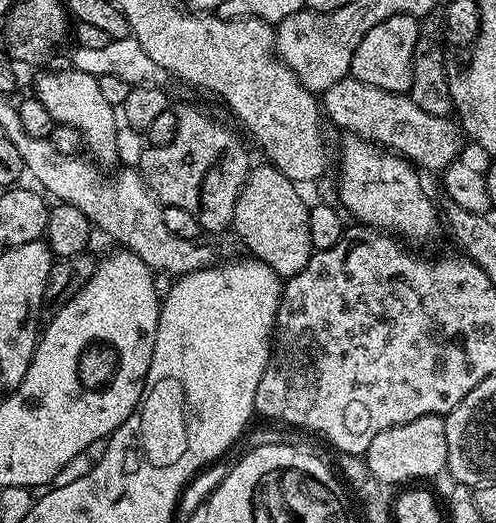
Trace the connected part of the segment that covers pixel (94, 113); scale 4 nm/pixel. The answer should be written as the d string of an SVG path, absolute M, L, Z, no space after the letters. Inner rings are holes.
M72 65L66 66L66 71L41 71L33 79L32 94L39 101L43 101L43 109L51 113L54 124L66 123L85 138L90 151L88 154L98 164L106 165L105 163L116 161L119 115L115 108L103 98L97 76L76 71Z

